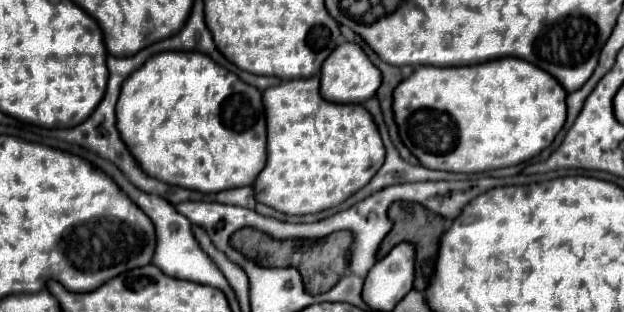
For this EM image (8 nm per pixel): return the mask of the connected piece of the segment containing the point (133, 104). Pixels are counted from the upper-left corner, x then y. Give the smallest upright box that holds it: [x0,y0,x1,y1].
[117,52,267,194]

